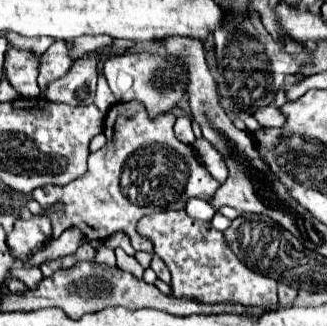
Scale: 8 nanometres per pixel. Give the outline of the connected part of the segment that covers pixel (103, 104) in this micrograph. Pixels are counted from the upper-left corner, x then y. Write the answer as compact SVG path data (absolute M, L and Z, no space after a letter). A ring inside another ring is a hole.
M99 74L99 90L97 90L97 96L95 96L97 108L99 108L101 112L107 112L115 102L117 102L117 100L115 100L115 96L111 94L111 90L109 90L109 86L107 86L107 82L105 82L105 78Z

